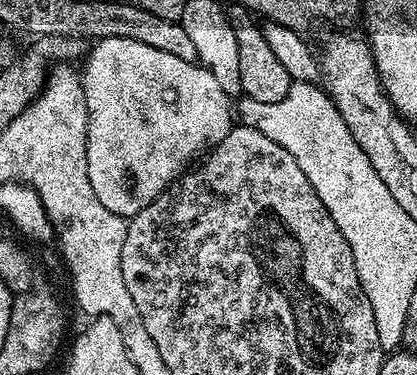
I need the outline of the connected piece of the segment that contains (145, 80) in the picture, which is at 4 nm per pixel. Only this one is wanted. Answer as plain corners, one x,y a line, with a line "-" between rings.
121,37
100,39
94,46
96,48
87,56
87,65
81,68
85,106
87,107
87,173
93,194
97,194
97,202
101,202
101,206
105,206
105,210
109,210
113,214
130,218
136,216
145,206
149,206
149,202
153,202
153,198
161,195
177,177
188,171
192,162
198,161
200,157
210,152
221,142
221,138
225,138
225,134
229,134
229,130
233,126
233,104
232,101
231,104
227,101
230,100
229,93
223,89
219,79
198,62
183,61
171,53
163,53
159,49
142,45
141,42

